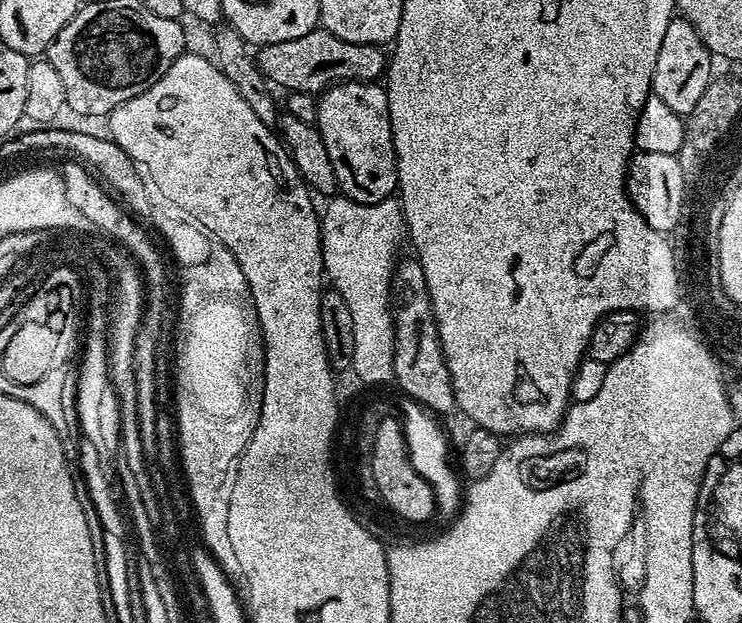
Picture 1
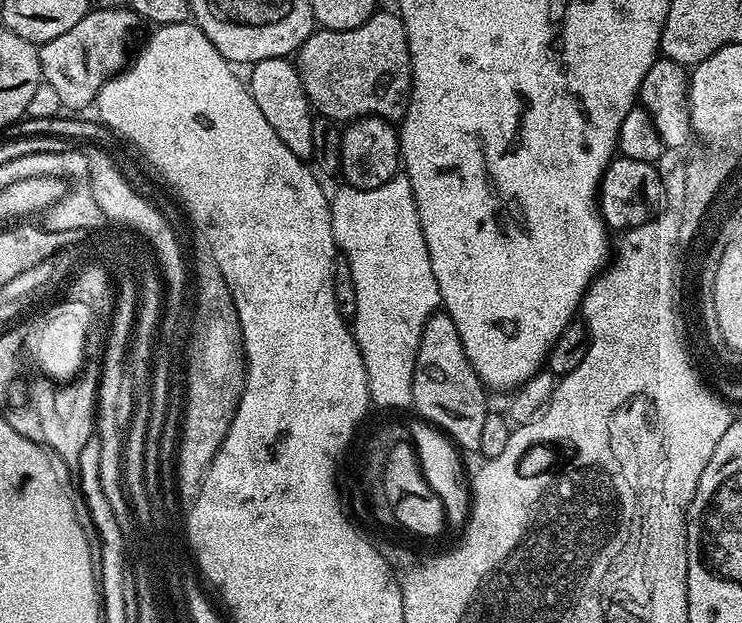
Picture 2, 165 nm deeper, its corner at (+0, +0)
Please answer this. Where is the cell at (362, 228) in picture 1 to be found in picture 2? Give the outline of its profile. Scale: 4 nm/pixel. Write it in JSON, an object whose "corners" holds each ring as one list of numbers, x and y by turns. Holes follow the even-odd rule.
{"corners":[[397,174,390,178,390,182,374,186,374,190,340,186,336,193,331,193,330,207,336,246,339,255,348,260,354,280,357,309,350,319,350,327,366,366,369,401,376,408,411,409,414,364,422,342,422,330,441,303,438,278,434,278,434,266,430,266,430,250,426,250,426,238,422,234,422,222,414,202,410,178]]}

